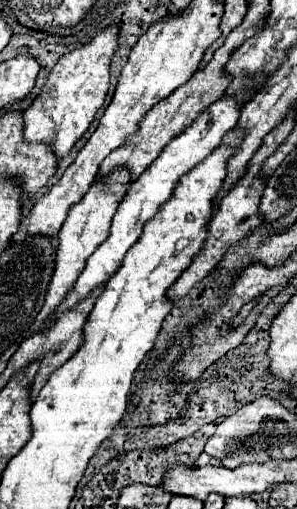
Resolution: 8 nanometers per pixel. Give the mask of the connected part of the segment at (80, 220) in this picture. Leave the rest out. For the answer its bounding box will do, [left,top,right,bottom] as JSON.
[33,167,127,333]

